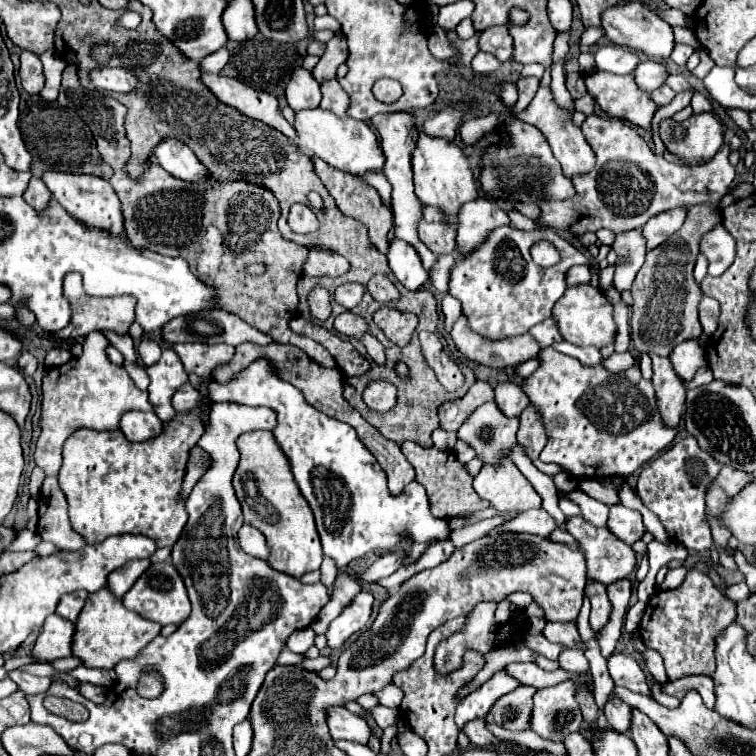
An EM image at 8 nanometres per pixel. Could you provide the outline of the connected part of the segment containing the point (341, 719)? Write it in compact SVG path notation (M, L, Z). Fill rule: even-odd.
M327 708L327 724L333 740L353 740L369 744L373 736L371 724L345 708Z

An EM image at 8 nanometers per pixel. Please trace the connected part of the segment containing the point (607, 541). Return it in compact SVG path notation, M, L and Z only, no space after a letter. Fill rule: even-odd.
M579 516L569 518L567 524L565 524L565 528L579 542L579 548L585 554L587 576L589 578L595 578L595 580L599 580L603 584L611 584L611 582L629 578L629 574L637 568L637 556L631 550L631 546L627 546L625 542L621 542L619 538L615 538L607 528L595 528L591 524L583 522L583 518L579 518Z

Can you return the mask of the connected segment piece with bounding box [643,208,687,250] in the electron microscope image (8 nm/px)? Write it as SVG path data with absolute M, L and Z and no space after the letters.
M675 208L675 210L667 210L663 214L657 214L655 218L649 218L649 222L643 226L643 236L647 240L647 244L645 244L647 250L657 248L671 234L675 234L683 224L685 214L687 214L685 208Z

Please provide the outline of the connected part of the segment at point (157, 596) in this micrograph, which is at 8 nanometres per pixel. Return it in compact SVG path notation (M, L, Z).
M159 562L157 566L151 566L147 572L143 572L135 582L135 586L123 596L123 606L151 622L159 622L161 626L167 626L167 624L179 626L191 614L187 590L183 586L179 572L173 568L171 562Z

